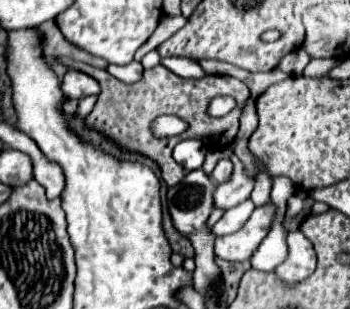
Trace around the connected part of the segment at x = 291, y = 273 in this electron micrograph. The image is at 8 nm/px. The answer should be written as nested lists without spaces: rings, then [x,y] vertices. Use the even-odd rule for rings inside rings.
[[[295,231],[295,233],[291,233],[291,237],[287,237],[287,249],[289,249],[287,259],[281,265],[277,265],[273,273],[283,283],[295,285],[295,283],[307,279],[311,275],[311,271],[315,269],[313,245],[301,231]]]

